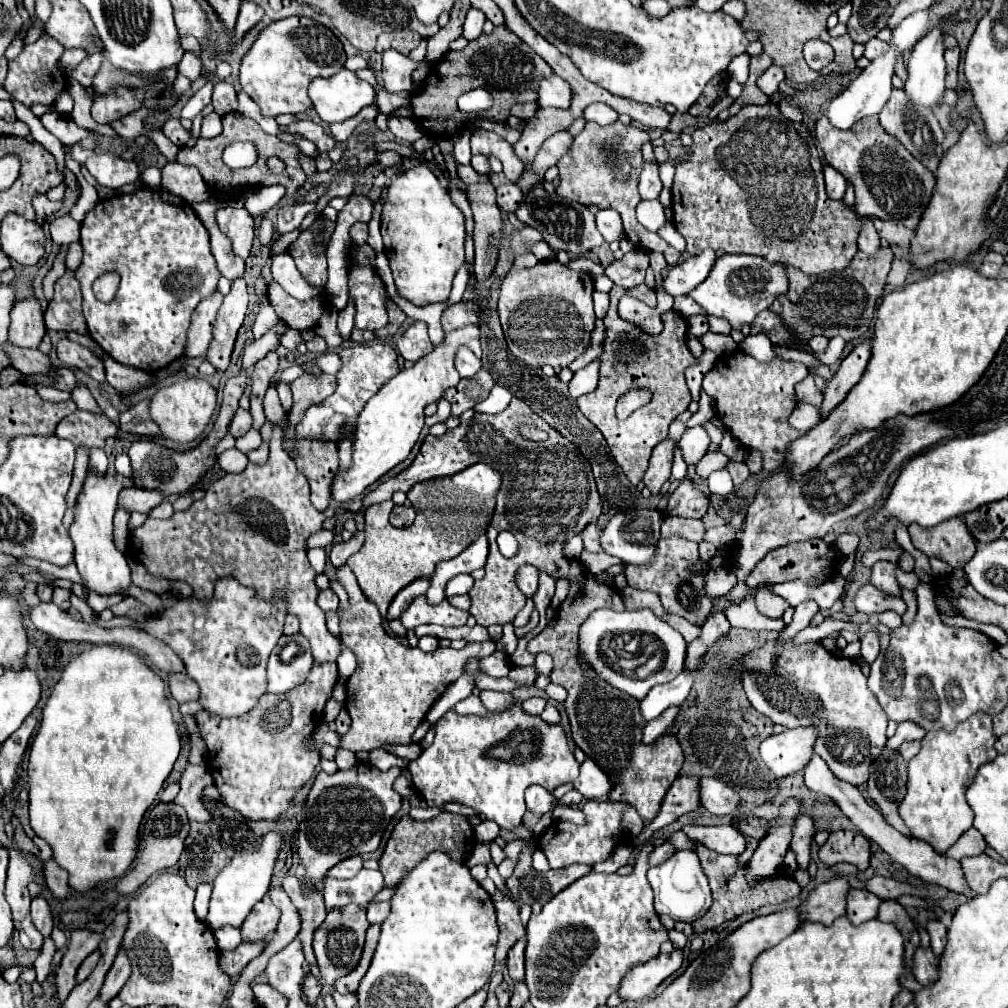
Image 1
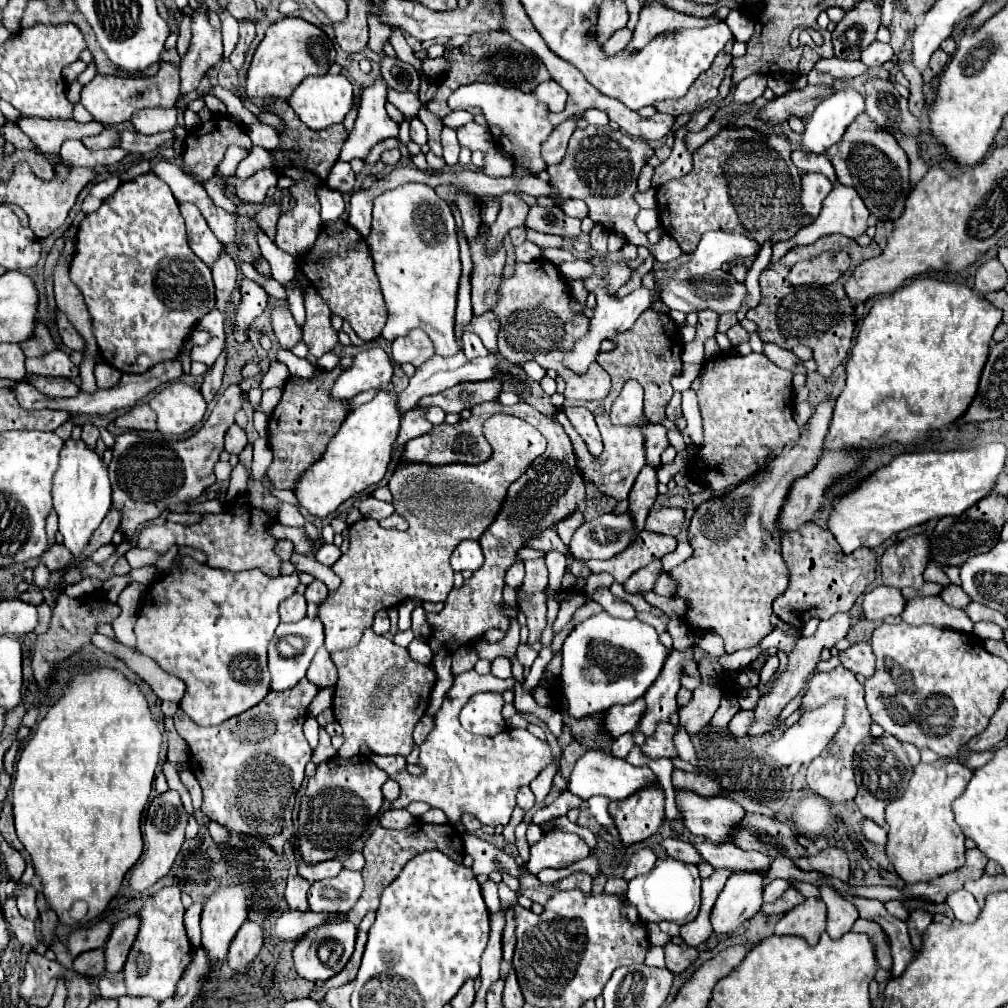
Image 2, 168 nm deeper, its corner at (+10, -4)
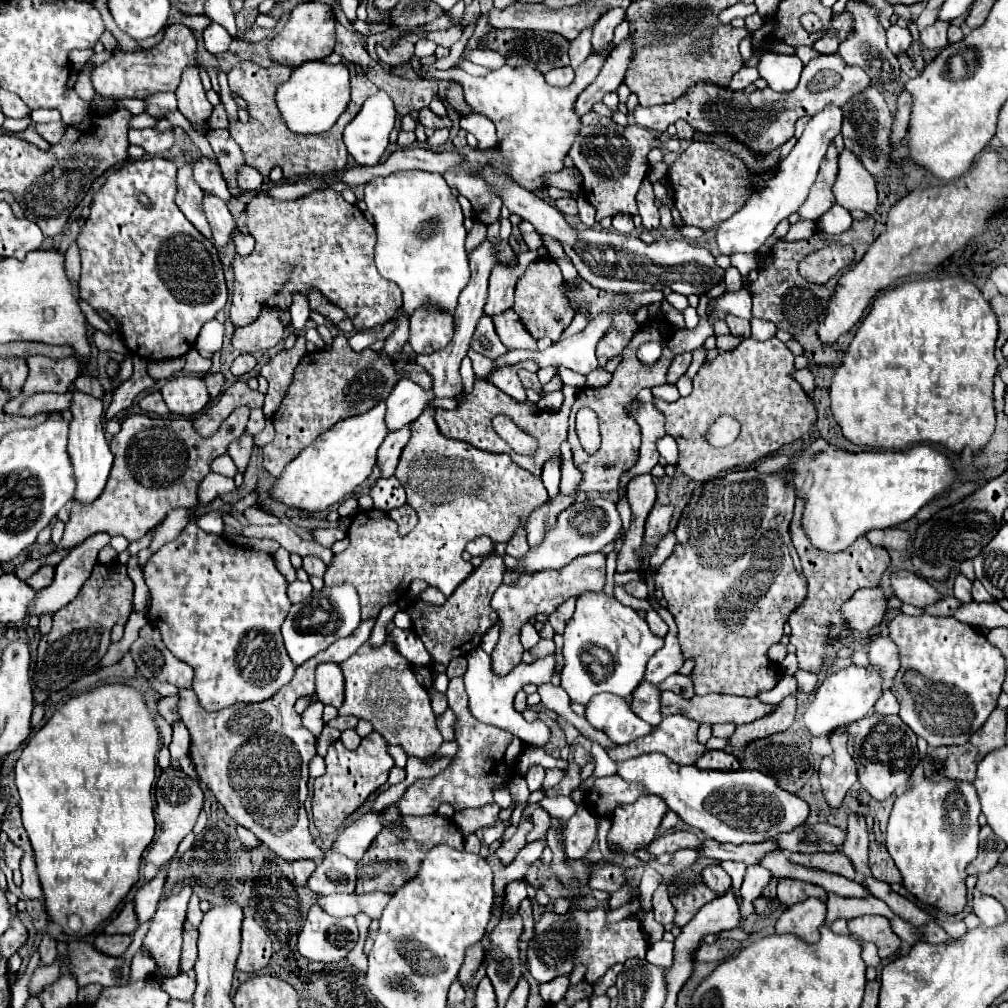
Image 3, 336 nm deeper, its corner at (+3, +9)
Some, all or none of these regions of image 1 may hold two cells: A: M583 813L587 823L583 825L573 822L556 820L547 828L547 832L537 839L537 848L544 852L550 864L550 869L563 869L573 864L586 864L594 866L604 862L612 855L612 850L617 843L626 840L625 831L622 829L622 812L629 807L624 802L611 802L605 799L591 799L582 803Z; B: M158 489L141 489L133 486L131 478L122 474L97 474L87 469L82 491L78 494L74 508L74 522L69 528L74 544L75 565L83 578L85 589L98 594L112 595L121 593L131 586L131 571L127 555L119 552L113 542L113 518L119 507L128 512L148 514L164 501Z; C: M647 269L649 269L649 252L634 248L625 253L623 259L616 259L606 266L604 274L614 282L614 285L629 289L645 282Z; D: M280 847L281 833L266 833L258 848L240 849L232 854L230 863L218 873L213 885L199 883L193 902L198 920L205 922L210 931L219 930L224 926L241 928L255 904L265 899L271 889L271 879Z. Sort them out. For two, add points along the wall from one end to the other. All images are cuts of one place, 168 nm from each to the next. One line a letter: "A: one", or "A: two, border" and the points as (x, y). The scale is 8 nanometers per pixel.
A: one
B: two, border (132, 485), (125, 486), (118, 493), (116, 499), (118, 507)
C: one
D: two, border (213, 885), (208, 900), (208, 911), (205, 921)

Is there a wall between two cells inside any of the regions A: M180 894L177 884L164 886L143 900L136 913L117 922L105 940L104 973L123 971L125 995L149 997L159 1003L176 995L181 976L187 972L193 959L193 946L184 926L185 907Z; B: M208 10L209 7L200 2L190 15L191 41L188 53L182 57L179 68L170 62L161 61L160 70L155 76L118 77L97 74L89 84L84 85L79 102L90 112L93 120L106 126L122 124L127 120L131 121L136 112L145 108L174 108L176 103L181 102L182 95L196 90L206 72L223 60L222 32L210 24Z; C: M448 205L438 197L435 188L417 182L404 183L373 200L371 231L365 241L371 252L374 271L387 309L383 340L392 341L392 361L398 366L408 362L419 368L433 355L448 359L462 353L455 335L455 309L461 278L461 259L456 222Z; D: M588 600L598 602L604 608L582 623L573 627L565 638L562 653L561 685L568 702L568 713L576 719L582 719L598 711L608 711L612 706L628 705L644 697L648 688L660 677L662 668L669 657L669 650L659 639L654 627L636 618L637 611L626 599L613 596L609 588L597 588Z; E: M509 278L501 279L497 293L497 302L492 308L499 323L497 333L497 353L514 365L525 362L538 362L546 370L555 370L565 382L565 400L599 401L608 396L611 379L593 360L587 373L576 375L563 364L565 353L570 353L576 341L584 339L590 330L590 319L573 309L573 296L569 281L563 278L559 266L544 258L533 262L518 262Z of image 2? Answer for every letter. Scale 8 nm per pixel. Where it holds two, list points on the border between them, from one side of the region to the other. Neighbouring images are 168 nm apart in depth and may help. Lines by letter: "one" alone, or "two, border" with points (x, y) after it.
A: two, border (135, 913), (138, 926), (123, 963), (123, 970)
B: two, border (179, 68), (178, 75), (181, 95)
C: two, border (392, 341), (410, 329), (418, 328), (428, 337), (435, 354)
D: two, border (604, 611), (618, 618), (635, 618)
E: one

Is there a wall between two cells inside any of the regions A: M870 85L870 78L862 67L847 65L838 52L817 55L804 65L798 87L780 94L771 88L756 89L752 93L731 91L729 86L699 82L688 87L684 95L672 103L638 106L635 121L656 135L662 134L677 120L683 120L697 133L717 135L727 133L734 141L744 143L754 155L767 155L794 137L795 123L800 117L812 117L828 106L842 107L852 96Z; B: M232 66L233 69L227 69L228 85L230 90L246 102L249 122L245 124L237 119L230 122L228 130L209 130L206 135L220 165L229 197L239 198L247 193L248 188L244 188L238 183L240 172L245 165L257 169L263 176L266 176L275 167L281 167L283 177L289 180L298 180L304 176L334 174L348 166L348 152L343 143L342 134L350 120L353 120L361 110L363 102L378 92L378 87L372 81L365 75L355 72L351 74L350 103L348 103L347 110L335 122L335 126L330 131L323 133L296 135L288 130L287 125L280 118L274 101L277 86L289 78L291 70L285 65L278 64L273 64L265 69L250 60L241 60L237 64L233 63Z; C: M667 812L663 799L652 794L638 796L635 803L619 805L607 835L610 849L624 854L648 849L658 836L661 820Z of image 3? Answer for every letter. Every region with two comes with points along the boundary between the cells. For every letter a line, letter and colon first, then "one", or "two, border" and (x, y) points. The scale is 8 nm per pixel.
A: one
B: two, border (228, 129), (228, 133), (240, 148), (246, 164)
C: one

